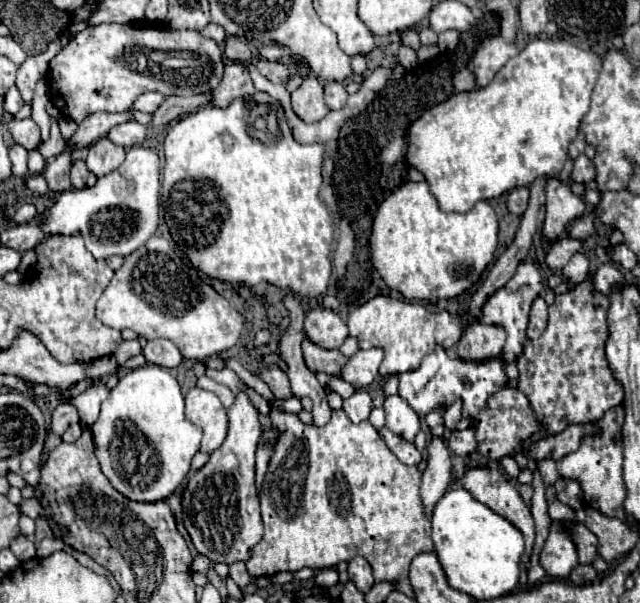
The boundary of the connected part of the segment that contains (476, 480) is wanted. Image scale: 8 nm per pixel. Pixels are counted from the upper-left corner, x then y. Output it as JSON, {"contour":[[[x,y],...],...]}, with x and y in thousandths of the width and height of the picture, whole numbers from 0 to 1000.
{"contour":[[[733,778],[727,788],[723,788],[723,808],[745,828],[752,831],[755,837],[764,837],[764,844],[770,844],[773,851],[783,851],[783,857],[789,857],[792,864],[802,864],[802,871],[808,871],[808,877],[814,877],[817,891],[820,891],[820,917],[814,924],[814,940],[827,944],[827,924],[830,924],[830,910],[833,910],[833,900],[836,900],[836,867],[833,867],[833,857],[830,857],[830,847],[827,847],[827,837],[817,834],[814,821],[808,818],[808,808],[802,801],[795,801],[786,784],[780,778]]]}

